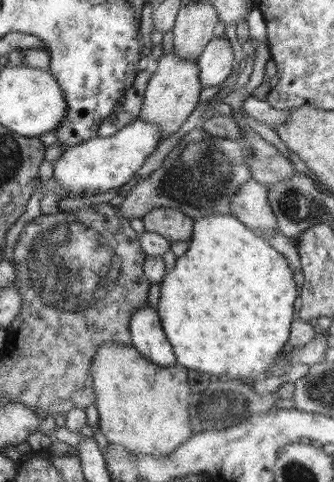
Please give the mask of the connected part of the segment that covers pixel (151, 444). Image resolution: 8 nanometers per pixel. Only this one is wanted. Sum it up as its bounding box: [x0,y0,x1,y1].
[92,343,195,460]

